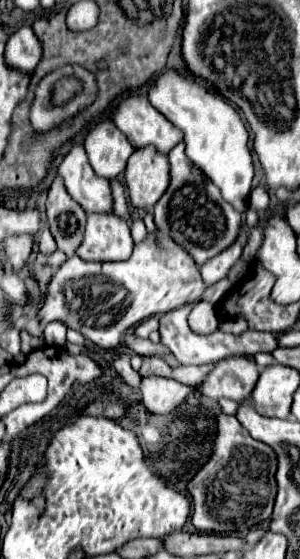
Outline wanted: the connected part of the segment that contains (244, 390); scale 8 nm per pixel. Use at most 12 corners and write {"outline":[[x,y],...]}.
{"outline":[[224,358],[198,390],[208,398],[248,400],[258,366]]}

